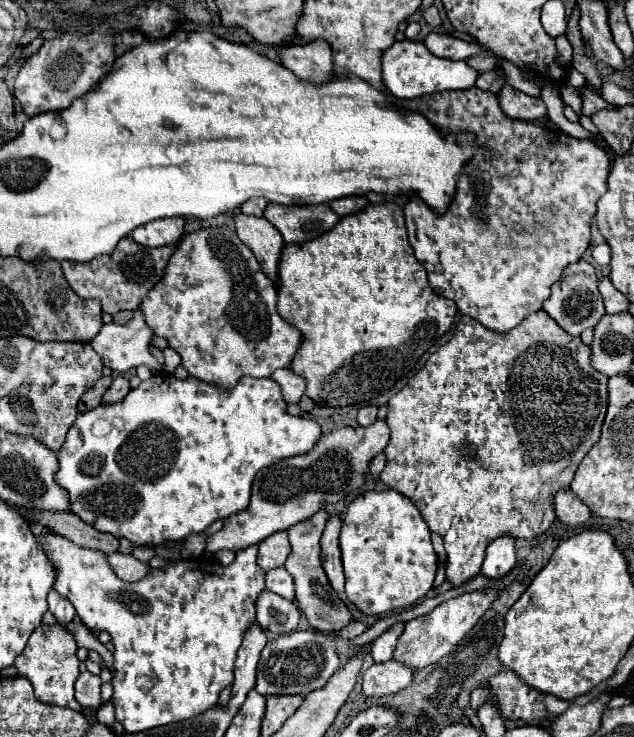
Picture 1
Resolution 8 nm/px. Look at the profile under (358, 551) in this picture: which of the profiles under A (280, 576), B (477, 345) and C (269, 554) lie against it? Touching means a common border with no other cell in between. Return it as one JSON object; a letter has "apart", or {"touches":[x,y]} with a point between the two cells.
{"A":"apart","B":{"touches":[412,503]},"C":"apart"}

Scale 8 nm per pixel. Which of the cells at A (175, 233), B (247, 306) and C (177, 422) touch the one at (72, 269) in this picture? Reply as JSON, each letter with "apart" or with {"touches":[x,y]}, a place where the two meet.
{"A":{"touches":[150,246]},"B":{"touches":[161,279]},"C":"apart"}

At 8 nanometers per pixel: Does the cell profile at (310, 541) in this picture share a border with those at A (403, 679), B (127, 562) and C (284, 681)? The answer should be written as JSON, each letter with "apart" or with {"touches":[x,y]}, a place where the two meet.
{"A":"apart","B":"apart","C":{"touches":[320,631]}}

